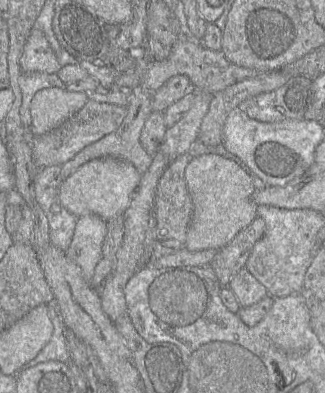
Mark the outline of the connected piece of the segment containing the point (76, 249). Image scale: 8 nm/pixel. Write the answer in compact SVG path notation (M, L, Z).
M95 214L77 217L67 257L81 269L83 278L90 283L95 267L101 259L107 222Z

